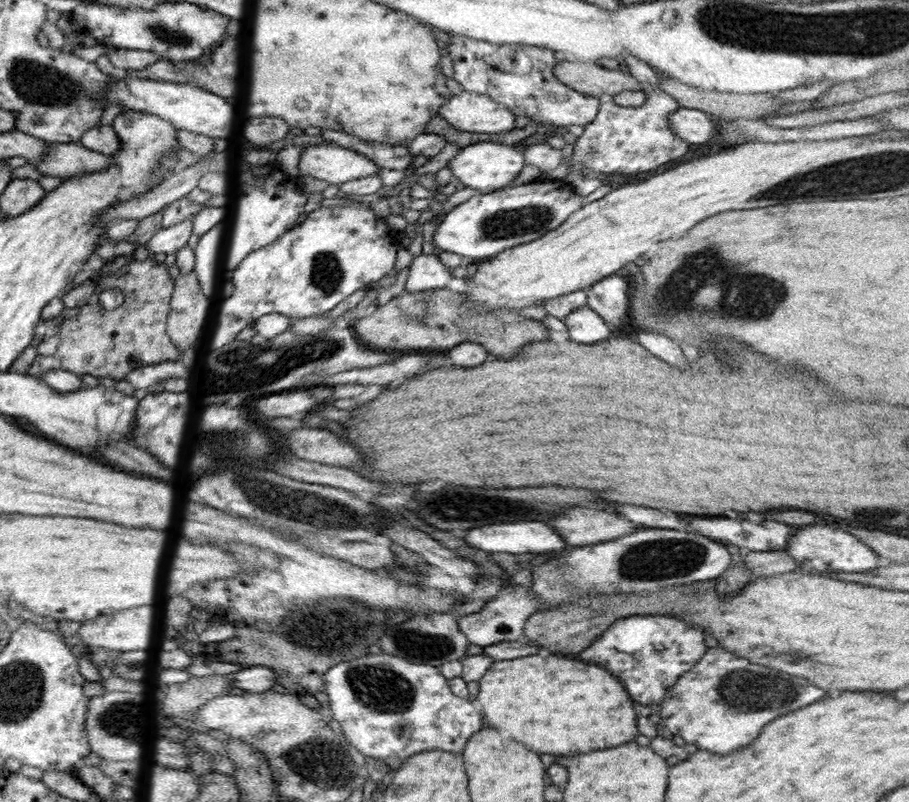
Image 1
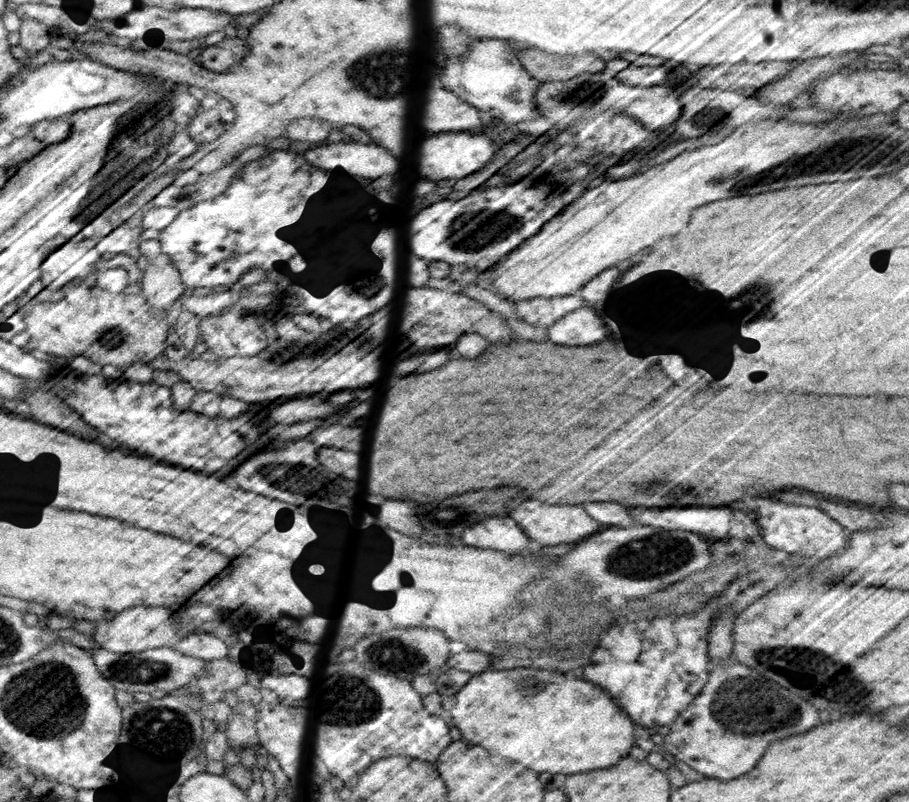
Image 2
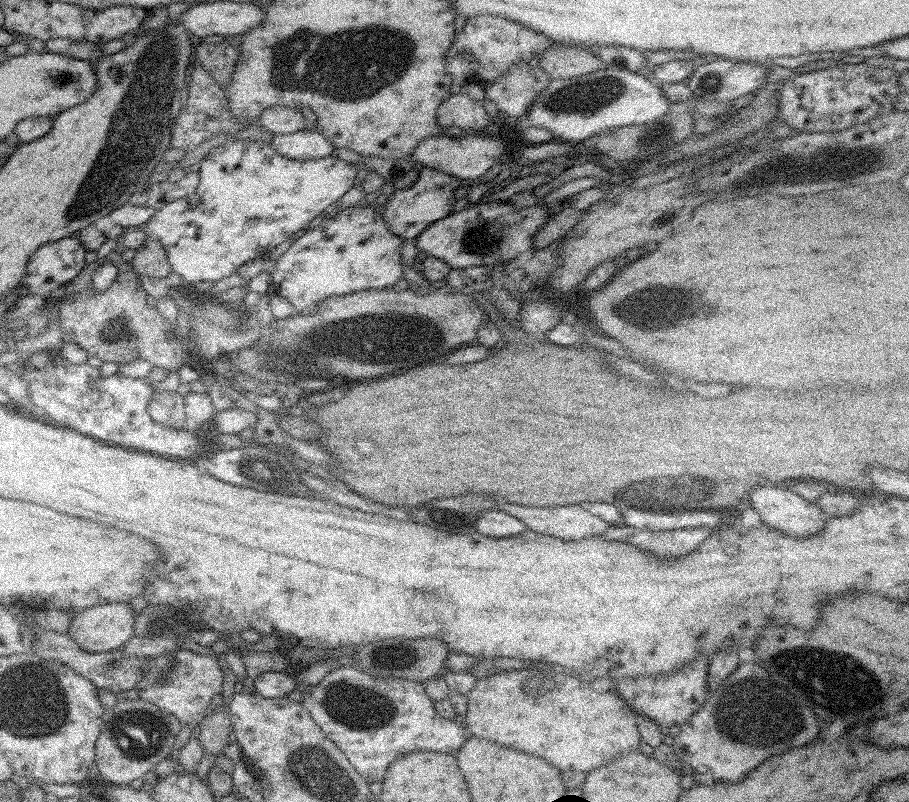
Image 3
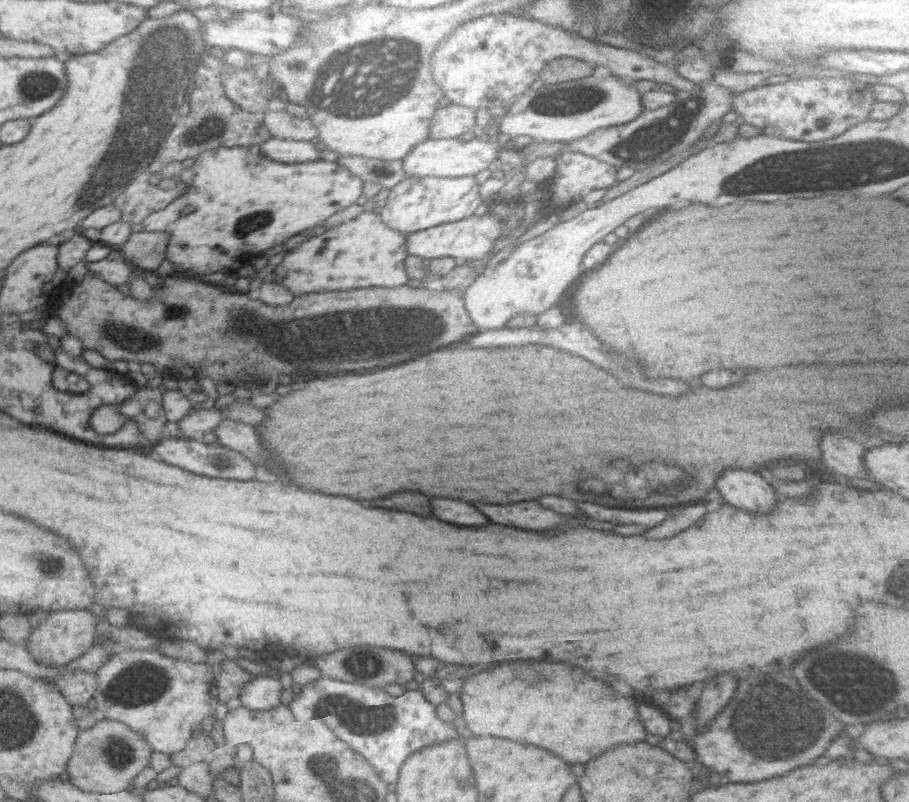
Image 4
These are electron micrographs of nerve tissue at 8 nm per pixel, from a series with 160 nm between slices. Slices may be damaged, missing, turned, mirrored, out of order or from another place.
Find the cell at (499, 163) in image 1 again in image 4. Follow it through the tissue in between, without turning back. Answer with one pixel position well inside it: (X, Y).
(448, 158)

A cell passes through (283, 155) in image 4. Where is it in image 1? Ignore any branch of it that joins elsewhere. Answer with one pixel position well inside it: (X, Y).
(333, 163)

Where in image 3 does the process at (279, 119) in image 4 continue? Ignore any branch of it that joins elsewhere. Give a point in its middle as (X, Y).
(276, 120)

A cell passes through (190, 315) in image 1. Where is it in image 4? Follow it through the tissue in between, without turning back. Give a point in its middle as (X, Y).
(146, 251)

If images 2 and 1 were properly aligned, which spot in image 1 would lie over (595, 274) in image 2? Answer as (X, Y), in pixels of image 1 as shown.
(594, 273)

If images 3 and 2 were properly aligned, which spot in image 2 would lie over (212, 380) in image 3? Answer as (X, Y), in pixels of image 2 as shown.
(227, 382)

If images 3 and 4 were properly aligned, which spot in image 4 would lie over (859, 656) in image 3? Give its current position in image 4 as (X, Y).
(875, 654)

